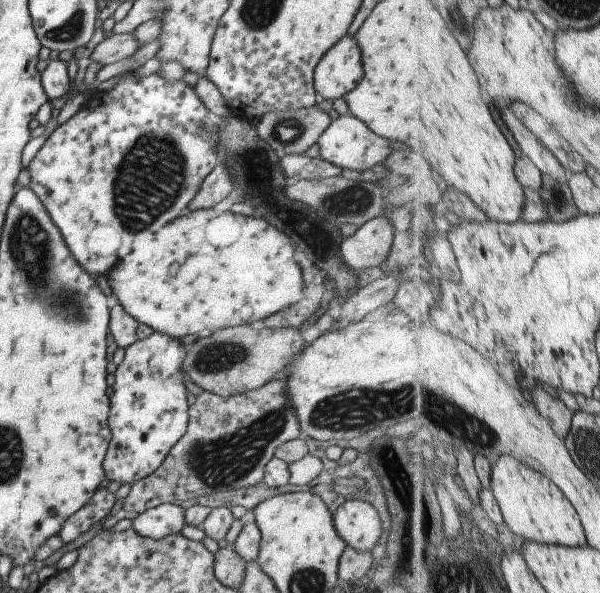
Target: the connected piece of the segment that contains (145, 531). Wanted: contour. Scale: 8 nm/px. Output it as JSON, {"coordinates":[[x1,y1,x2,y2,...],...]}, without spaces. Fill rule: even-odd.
{"coordinates":[[162,503,138,513,131,526,138,534,157,541,180,533,185,524,185,510,182,507]]}

